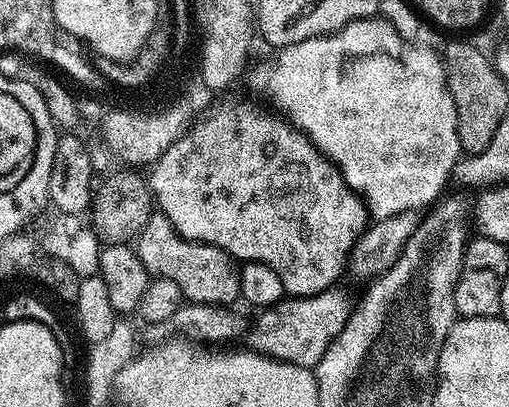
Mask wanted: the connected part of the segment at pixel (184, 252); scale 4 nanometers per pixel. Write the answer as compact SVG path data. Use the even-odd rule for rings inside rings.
M161 211L150 214L148 223L136 238L136 252L151 275L163 281L176 283L176 287L180 287L182 296L187 302L196 305L230 307L233 306L233 301L237 302L239 300L240 279L238 278L238 265L235 258L215 245L206 245L202 241L189 241L184 235L180 235L176 231L176 227Z

